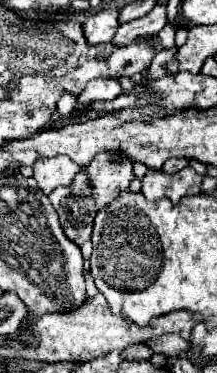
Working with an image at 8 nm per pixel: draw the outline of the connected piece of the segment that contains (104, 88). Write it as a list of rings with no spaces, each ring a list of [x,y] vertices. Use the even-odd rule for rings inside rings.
[[[97,78],[97,80],[89,82],[87,88],[79,94],[75,108],[77,108],[77,112],[83,112],[83,110],[87,110],[89,102],[93,102],[93,100],[113,100],[119,94],[123,94],[119,78]]]

